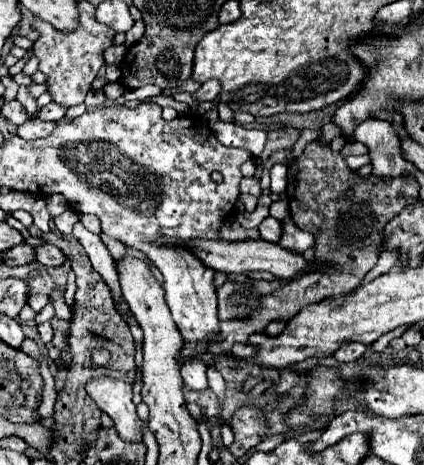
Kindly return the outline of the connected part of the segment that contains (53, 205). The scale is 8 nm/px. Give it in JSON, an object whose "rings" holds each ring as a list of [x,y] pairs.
{"rings":[[[49,195],[47,197],[47,209],[51,215],[61,215],[65,209],[69,209],[69,205],[67,205],[63,195]]]}

